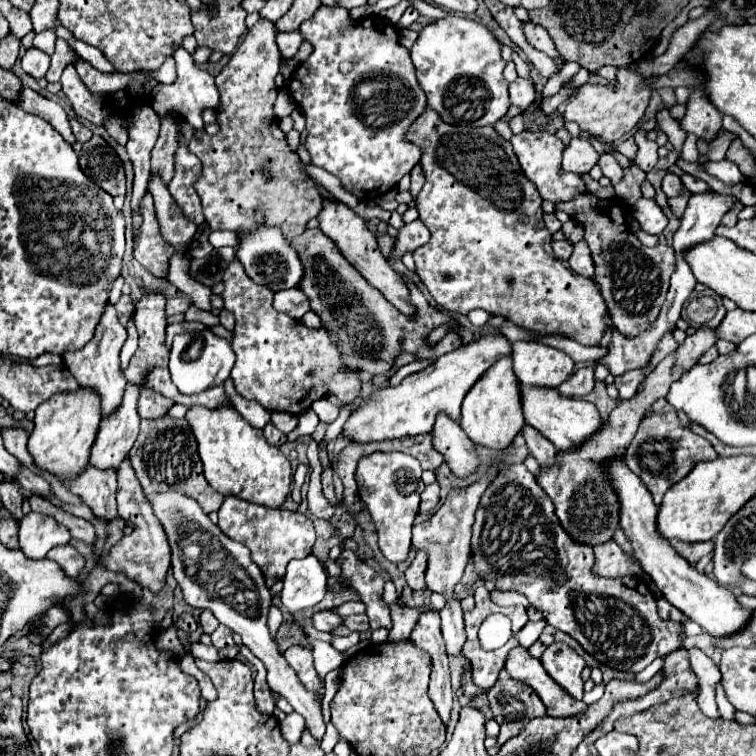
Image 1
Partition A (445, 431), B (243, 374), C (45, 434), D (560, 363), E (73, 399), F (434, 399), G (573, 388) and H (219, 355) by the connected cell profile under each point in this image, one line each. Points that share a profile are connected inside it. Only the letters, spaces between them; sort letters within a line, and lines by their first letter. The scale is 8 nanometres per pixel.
A
B
C E
D
F
G
H

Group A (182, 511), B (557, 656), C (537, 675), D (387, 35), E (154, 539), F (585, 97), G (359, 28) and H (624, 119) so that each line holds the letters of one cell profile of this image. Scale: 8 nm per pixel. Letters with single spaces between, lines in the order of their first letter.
A
B
C
D G
E
F H

